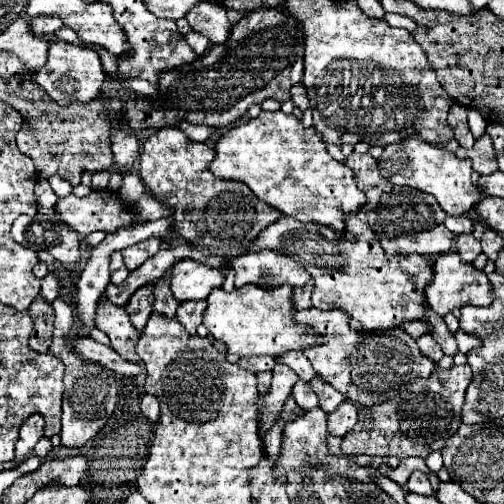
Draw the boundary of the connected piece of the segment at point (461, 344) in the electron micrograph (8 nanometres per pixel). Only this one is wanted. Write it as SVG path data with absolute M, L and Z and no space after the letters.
M458 330L458 332L456 332L456 340L458 340L458 348L460 348L460 352L462 352L462 354L468 354L470 350L474 350L474 348L478 348L478 346L480 346L480 338L470 336L470 334L462 332L462 330Z

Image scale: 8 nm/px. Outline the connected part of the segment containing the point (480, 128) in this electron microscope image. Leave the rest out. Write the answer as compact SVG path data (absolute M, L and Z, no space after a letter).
M474 108L468 110L468 124L470 124L470 130L474 134L474 138L480 138L484 132L486 132L486 126L488 126L488 120Z

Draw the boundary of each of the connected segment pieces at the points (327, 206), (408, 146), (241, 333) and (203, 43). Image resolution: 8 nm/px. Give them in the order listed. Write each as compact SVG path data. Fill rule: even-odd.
M262 112L258 118L232 128L226 136L222 136L216 144L216 158L210 164L210 170L218 178L244 182L262 202L272 208L284 212L302 222L316 222L324 226L332 226L338 232L344 232L346 216L356 214L362 206L368 204L364 192L358 188L354 174L348 166L336 162L322 142L322 136L314 128L304 128L294 114L286 116L284 112Z
M410 136L398 144L388 144L378 158L378 168L382 178L390 180L394 186L410 186L432 194L446 214L466 214L480 202L480 194L470 180L470 160L458 158L454 152L436 144L428 144L418 136Z
M242 286L234 292L214 290L208 296L208 308L204 314L204 326L208 332L228 346L230 354L250 356L268 354L278 358L292 350L306 350L322 344L318 332L306 324L296 322L296 308L292 306L292 288L280 286L274 290L262 290L258 286Z
M190 32L190 34L186 36L186 42L194 48L194 52L196 52L198 56L202 56L202 54L210 48L210 40L208 40L206 36L198 34L198 32Z

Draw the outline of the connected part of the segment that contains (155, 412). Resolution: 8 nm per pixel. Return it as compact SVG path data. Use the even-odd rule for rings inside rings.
M146 394L143 396L140 403L140 408L144 416L152 422L158 422L160 419L160 402L154 396Z

